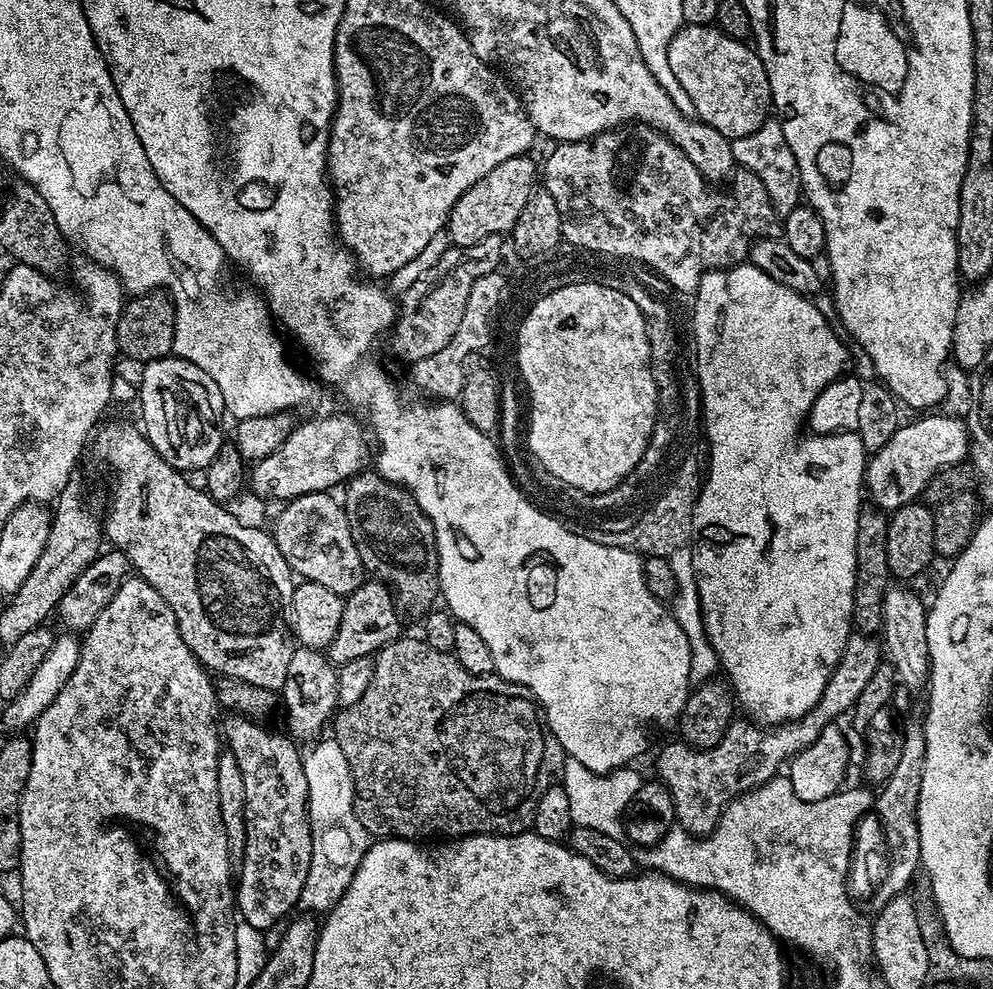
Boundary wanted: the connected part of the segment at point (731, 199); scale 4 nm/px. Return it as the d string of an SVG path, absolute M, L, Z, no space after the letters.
M625 126L611 132L603 132L600 136L594 136L591 140L569 140L555 145L556 148L548 156L548 161L542 164L542 188L543 191L554 198L554 203L558 205L558 214L562 218L562 235L575 241L576 244L585 244L590 248L604 250L606 256L618 258L625 256L628 260L637 260L640 264L645 264L648 268L653 268L660 276L668 279L668 284L672 288L677 288L680 292L695 294L702 278L707 272L720 272L723 268L734 268L738 264L743 264L749 259L749 252L754 241L761 234L767 233L768 227L778 220L776 211L772 208L770 196L766 194L766 186L758 182L758 178L752 172L743 170L737 171L731 177L732 192L719 192L719 187L713 186L706 180L701 172L696 169L694 162L682 154L682 150L669 140L662 132L647 126Z

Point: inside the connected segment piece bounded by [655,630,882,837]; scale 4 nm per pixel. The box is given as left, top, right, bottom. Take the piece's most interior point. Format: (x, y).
(702, 781)

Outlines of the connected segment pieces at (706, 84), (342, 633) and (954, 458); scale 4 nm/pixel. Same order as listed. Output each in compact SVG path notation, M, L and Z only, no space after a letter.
M687 25L670 42L668 53L670 70L674 70L674 78L682 82L693 113L729 140L754 134L754 130L769 119L772 108L770 82L755 47L727 37L716 26Z
M379 578L365 579L360 588L354 590L344 603L338 634L334 634L326 649L328 659L339 666L350 662L350 658L372 656L391 640L400 639L402 629L399 614L401 615L392 588Z
M940 414L921 415L924 417L913 424L901 423L894 438L882 450L871 453L866 464L866 492L872 495L871 503L885 513L913 503L938 470L969 459L967 423L952 416L936 415Z

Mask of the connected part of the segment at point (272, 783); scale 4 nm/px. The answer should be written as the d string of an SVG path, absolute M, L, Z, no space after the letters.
M235 714L222 724L222 734L229 751L238 758L242 778L246 782L246 842L244 854L238 864L238 887L234 892L234 904L241 921L261 930L272 928L295 904L301 903L300 895L308 881L312 865L312 831L308 817L308 787L301 749L291 735L271 732L263 723Z

